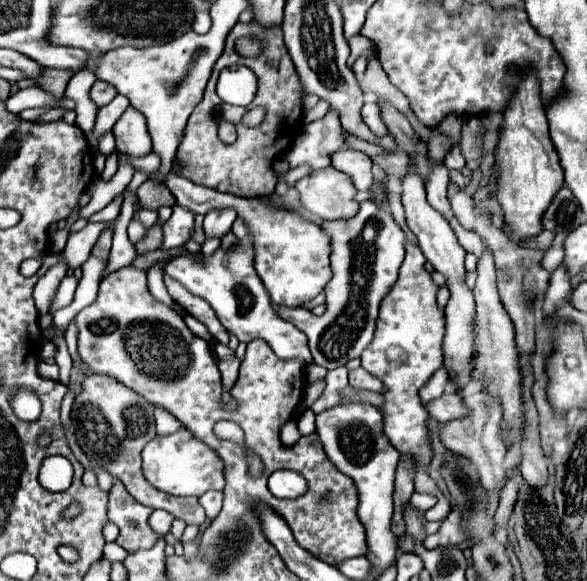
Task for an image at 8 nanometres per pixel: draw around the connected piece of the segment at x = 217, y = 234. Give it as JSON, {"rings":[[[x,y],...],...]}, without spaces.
{"rings":[[[211,210],[209,214],[205,214],[203,220],[203,232],[207,238],[223,238],[233,222],[235,222],[235,210]]]}

